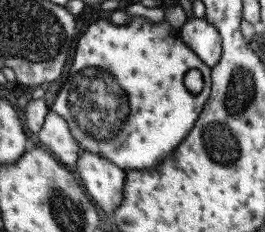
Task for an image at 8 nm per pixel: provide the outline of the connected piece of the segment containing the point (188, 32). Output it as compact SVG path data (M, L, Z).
M186 18L179 27L182 43L209 68L216 65L221 54L221 39L213 25L204 18Z

